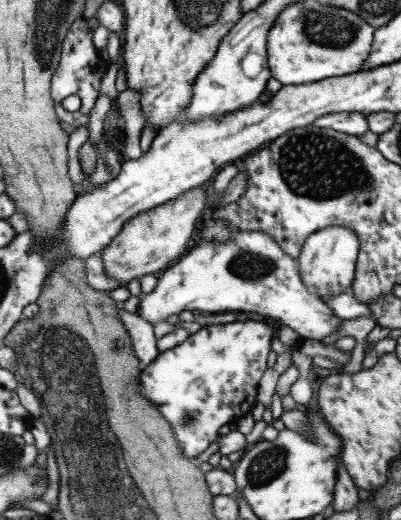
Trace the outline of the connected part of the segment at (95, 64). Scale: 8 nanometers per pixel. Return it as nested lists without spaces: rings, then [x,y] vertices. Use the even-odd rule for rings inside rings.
[[[85,18],[77,20],[68,31],[62,43],[60,62],[55,69],[50,84],[50,96],[54,103],[59,124],[71,134],[79,126],[89,126],[89,113],[95,107],[101,90],[101,79],[107,72],[109,64],[99,55],[99,49],[93,44],[93,30],[89,30]],[[71,95],[77,95],[82,101],[82,106],[77,112],[67,112],[62,106],[63,100]]]

